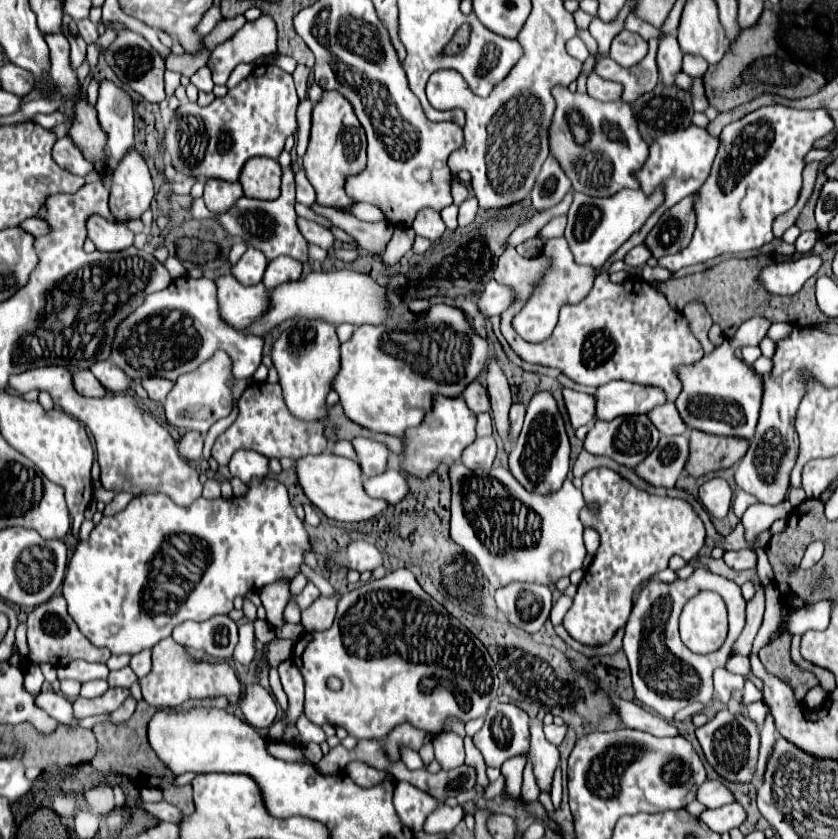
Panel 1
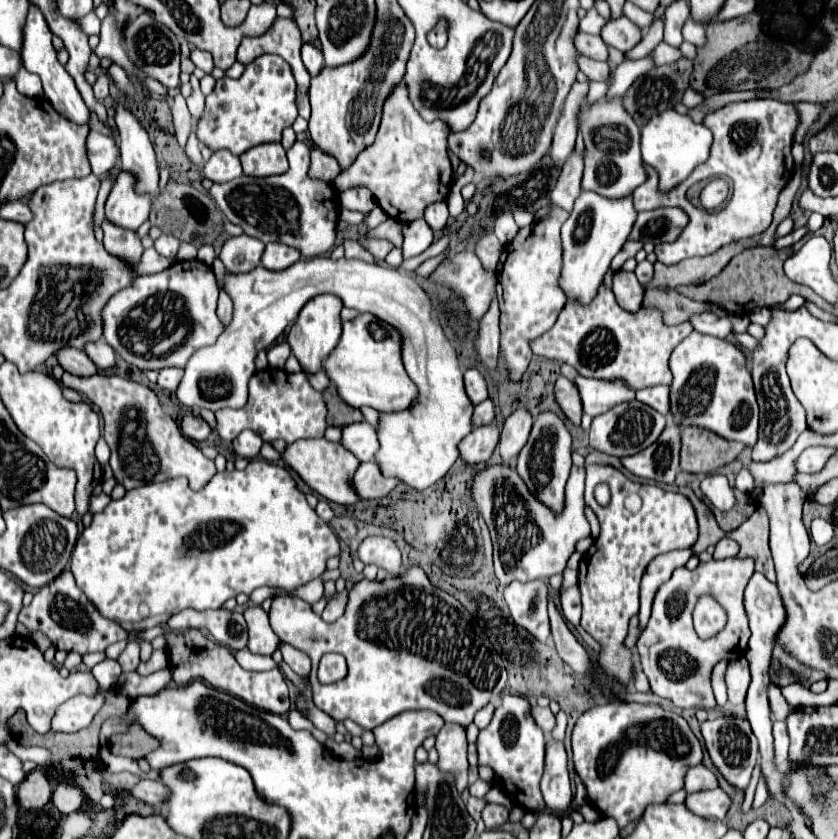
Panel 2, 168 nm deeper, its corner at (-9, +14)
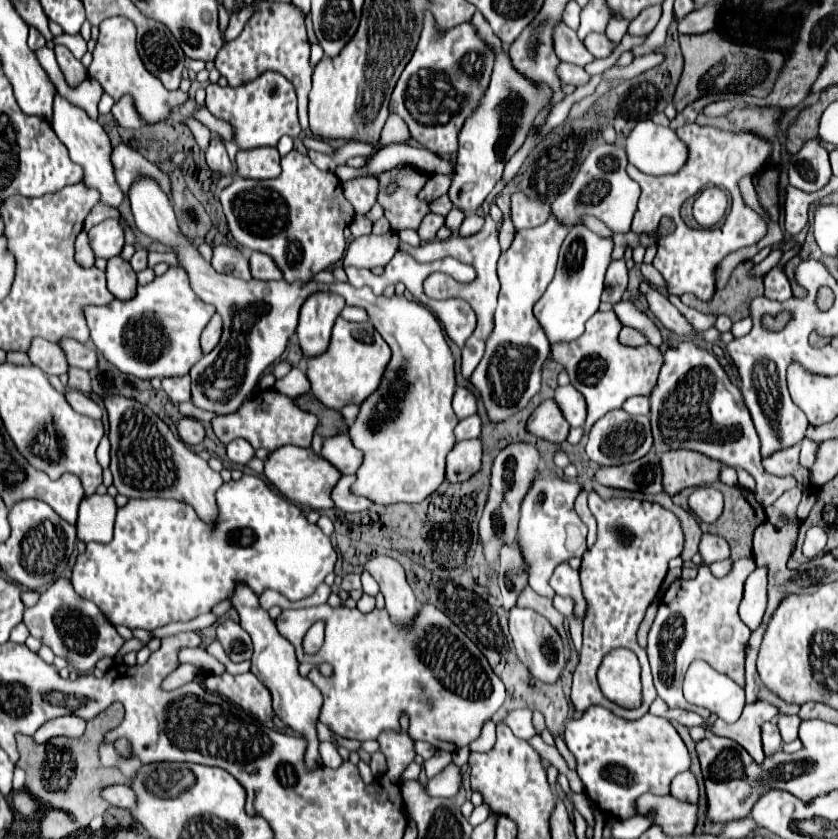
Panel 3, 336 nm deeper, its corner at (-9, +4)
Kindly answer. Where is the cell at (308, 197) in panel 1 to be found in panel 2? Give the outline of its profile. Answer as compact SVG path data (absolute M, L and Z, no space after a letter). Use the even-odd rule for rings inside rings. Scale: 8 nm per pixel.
M312 149L312 165L310 165L310 177L314 179L324 179L324 181L334 181L334 177L340 173L338 161L330 157L328 153L322 153L320 149Z

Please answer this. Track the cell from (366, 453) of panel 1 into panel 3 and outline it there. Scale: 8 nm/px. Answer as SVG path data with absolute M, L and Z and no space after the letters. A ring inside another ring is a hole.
M336 435L324 439L322 457L336 465L342 475L354 475L354 471L358 471L362 465L364 453L352 445L352 439L348 435Z

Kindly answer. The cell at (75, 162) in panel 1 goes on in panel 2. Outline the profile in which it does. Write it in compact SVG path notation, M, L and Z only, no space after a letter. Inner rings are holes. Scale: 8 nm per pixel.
M92 131L86 145L88 145L88 159L90 159L94 175L102 177L118 165L118 139L116 137L108 137L108 135L100 135Z

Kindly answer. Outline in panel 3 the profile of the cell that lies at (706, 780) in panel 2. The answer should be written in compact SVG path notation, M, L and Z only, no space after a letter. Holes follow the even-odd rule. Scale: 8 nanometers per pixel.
M684 771L672 779L672 795L688 803L698 803L698 781L692 771Z

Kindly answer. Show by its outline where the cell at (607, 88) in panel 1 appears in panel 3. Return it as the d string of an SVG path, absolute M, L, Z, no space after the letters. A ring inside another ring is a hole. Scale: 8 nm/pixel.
M560 63L558 77L562 79L562 83L574 85L574 87L586 85L590 81L590 75L584 71L584 67L578 67L578 65L572 65L572 63Z

